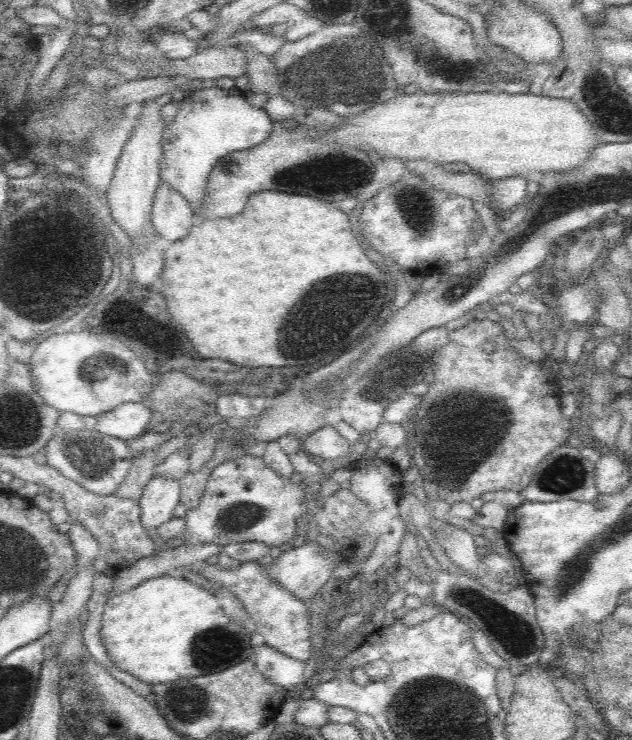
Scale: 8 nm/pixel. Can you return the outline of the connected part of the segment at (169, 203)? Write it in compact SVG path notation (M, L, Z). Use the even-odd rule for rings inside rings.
M161 182L156 190L151 212L152 224L156 228L156 233L164 240L172 240L172 242L182 240L190 232L192 220L197 218L190 208L188 201L179 192Z

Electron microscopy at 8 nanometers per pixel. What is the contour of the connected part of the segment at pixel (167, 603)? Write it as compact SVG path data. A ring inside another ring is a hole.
M158 575L146 579L136 588L113 593L102 614L100 634L112 662L120 670L146 684L162 684L206 676L222 672L244 659L254 658L250 632L241 624L230 620L230 616L226 615L221 607L218 595L192 583L186 576Z

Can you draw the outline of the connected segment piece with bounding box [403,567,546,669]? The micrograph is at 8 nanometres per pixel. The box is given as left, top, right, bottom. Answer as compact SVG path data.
M453 567L428 568L428 574L424 578L411 575L403 588L407 594L416 594L424 605L434 604L444 612L453 613L460 620L464 618L473 629L476 629L476 624L478 630L489 640L491 650L511 666L524 669L539 663L540 653L545 648L546 635L537 622L534 597L528 588L518 586L508 594L489 592L482 582Z

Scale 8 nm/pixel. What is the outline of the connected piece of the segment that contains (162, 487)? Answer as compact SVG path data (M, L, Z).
M164 476L152 477L144 487L138 500L141 523L153 531L174 517L174 510L180 504L179 482Z

